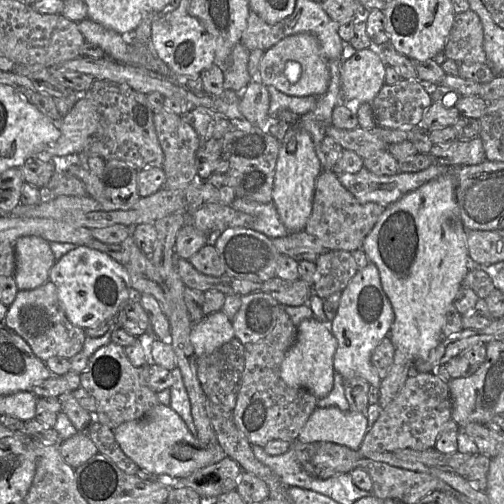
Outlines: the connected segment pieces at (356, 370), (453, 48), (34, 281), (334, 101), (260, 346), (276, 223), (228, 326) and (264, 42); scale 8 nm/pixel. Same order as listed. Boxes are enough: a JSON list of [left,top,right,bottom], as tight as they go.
[[329,263,394,389],[443,9,488,64],[14,236,56,290],[297,60,342,170],[232,307,318,447],[231,198,289,239],[190,311,233,358],[239,10,284,51]]

